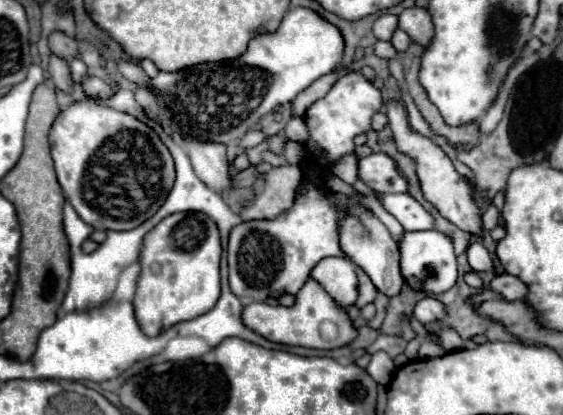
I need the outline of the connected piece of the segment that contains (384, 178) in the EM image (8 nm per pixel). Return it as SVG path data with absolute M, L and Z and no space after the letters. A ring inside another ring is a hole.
M372 153L358 163L358 177L378 193L406 193L408 181L386 153Z

